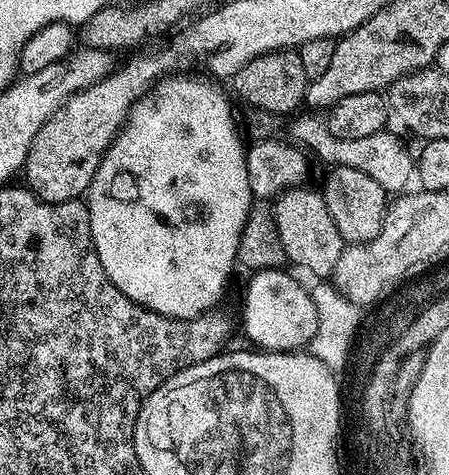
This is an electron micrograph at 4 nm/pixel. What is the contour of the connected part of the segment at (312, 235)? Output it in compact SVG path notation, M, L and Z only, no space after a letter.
M308 185L292 186L273 199L276 232L280 232L280 244L284 244L284 252L291 263L295 262L300 269L315 274L315 279L325 280L337 271L337 260L344 243L336 228L336 220L332 220L332 212L328 212L323 191L313 190Z

